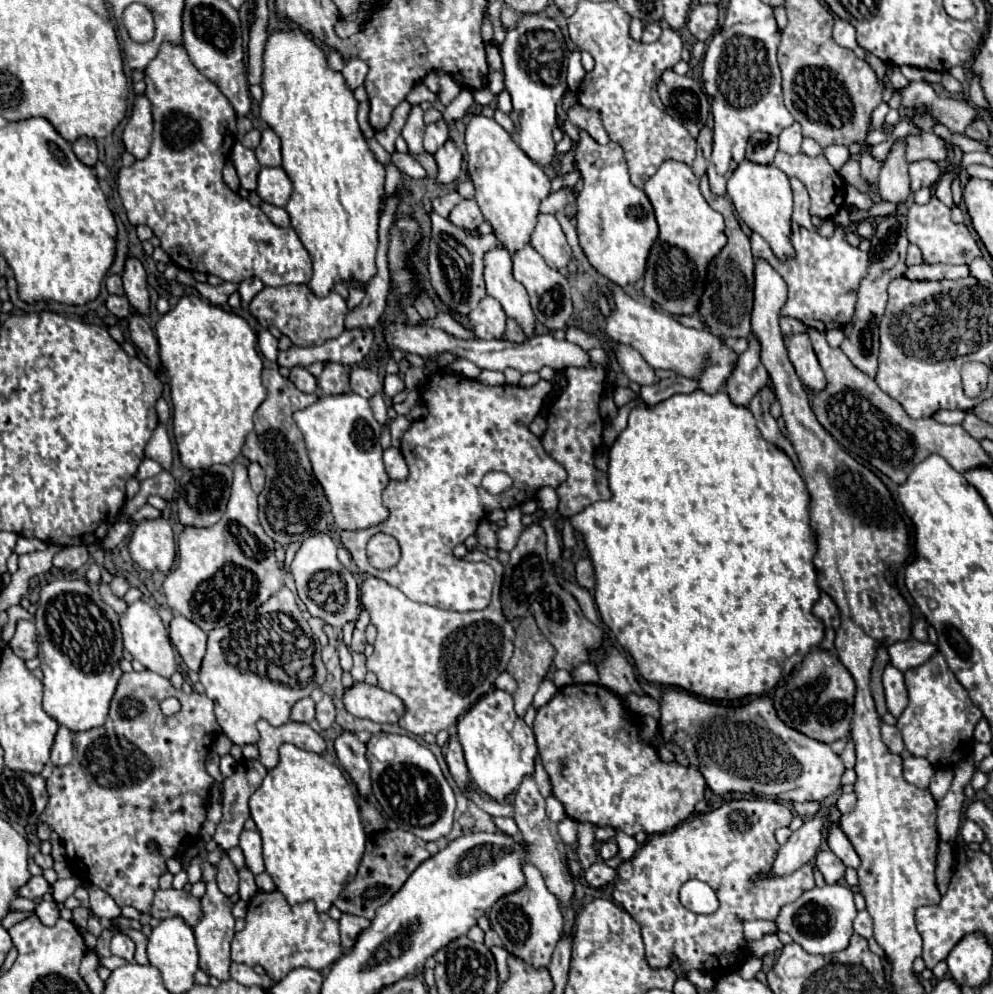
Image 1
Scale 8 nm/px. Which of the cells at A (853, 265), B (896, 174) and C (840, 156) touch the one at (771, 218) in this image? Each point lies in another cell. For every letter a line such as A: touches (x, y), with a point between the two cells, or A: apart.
A: touches (772, 248)
B: apart
C: apart

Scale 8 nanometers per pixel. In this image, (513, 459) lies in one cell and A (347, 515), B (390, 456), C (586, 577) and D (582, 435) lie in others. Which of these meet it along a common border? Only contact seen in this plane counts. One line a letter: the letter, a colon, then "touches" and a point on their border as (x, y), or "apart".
A: touches (377, 523)
B: touches (406, 467)
C: apart
D: touches (556, 462)

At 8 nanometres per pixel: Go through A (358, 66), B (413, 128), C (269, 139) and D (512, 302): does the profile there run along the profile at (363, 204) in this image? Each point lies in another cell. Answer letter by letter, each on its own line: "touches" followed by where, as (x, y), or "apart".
A: touches (346, 82)
B: apart
C: touches (279, 143)
D: apart

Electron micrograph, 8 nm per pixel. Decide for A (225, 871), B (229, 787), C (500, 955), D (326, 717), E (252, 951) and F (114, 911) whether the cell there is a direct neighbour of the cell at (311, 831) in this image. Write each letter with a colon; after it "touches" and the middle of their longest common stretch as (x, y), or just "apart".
A: apart
B: touches (254, 792)
C: apart
D: apart
E: touches (301, 903)
F: apart

